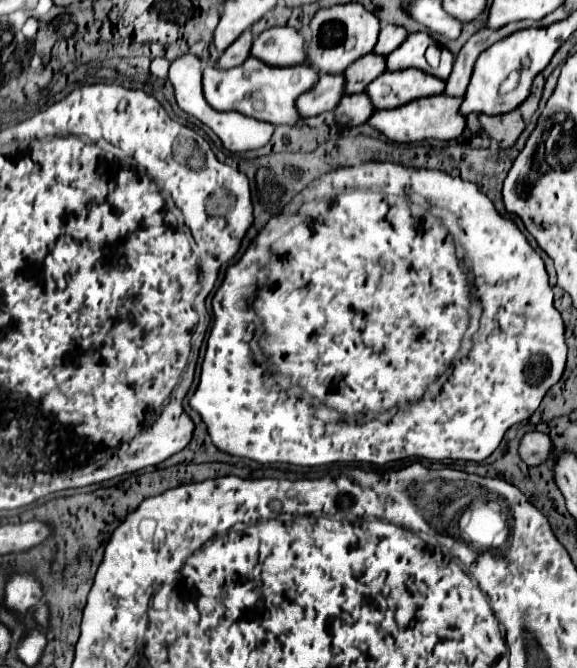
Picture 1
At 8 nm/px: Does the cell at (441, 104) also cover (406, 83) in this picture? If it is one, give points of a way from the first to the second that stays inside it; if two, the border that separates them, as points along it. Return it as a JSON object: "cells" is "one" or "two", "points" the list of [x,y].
{"cells":"two","points":[[376,110],[394,109],[421,97],[430,97],[431,95],[444,93]]}

